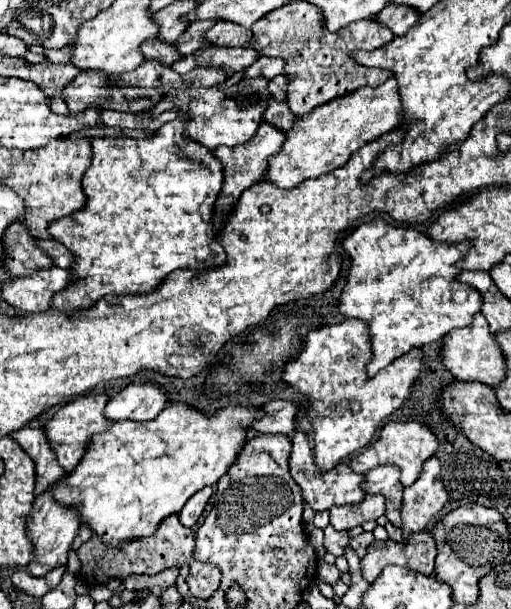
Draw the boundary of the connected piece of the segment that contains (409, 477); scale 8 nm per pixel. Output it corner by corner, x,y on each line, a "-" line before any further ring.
388,422
382,426
378,440
368,444
360,454
356,454
350,462
350,468
356,474
366,474
368,470
380,464
394,464
402,472
402,486
410,486
422,472
422,464
436,452
438,440
436,436
420,422

